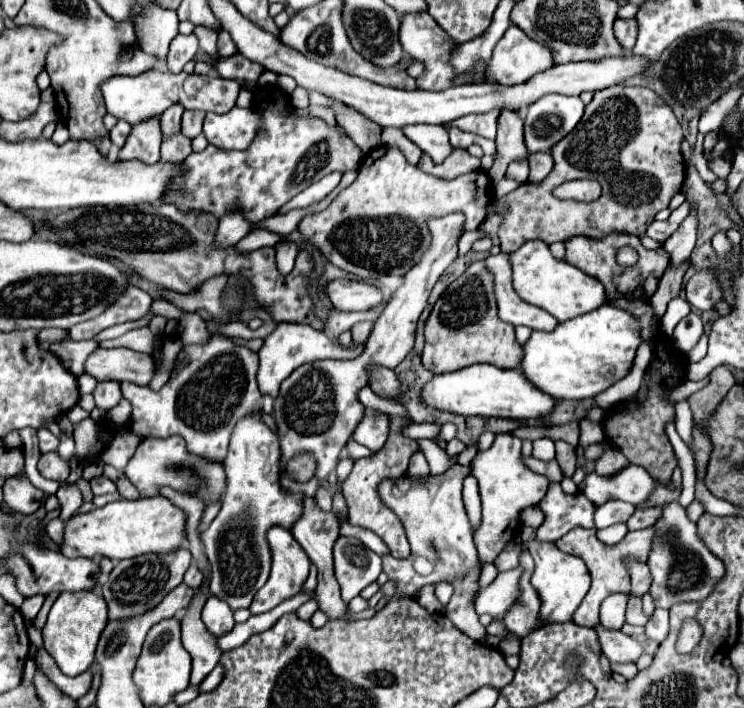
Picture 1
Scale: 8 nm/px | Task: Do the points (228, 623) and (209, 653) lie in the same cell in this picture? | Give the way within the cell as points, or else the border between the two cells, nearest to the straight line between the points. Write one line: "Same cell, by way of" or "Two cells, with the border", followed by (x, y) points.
Two cells, with the border (212, 594), (207, 599), (200, 618), (209, 630), (209, 633), (218, 638)

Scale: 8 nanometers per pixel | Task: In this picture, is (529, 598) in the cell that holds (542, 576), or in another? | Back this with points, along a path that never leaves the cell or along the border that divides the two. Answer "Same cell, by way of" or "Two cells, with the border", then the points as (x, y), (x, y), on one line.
Two cells, with the border (525, 549), (529, 550), (531, 557), (534, 559), (534, 571), (530, 582), (538, 591), (542, 601), (540, 610), (541, 625)

